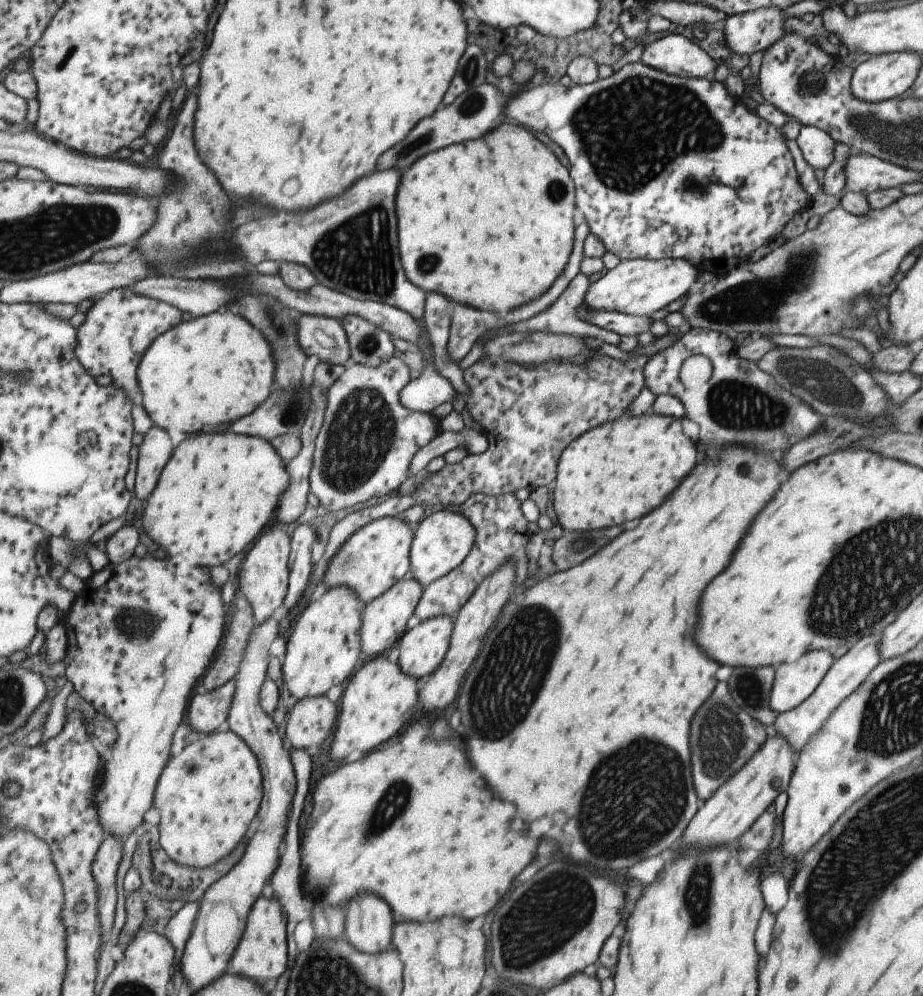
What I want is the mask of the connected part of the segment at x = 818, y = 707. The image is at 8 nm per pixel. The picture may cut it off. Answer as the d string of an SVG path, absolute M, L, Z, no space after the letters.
M866 636L860 638L854 645L850 645L847 652L837 657L833 664L827 669L821 682L815 687L811 694L802 700L795 708L784 713L778 713L774 723L768 731L785 738L788 745L794 752L794 758L803 748L805 741L813 734L821 723L829 716L829 713L846 697L852 690L855 690L865 677L877 666L880 661L880 650L878 644L880 636Z

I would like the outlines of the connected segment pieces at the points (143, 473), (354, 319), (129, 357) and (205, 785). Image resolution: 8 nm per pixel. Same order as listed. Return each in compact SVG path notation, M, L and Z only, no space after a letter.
M160 426L153 428L143 436L139 446L136 468L135 495L142 501L148 500L157 488L162 472L171 460L175 450L172 436Z
M359 315L344 316L341 322L348 333L353 361L374 367L395 354L393 336L381 325Z
M129 287L116 288L85 307L85 320L78 327L76 353L92 375L109 375L111 384L139 400L141 388L138 369L147 348L183 320L183 312L169 302L135 294Z
M205 733L171 758L156 790L155 808L160 814L160 843L171 860L182 865L204 869L229 856L251 828L253 818L260 812L264 799L264 774L260 760L237 733Z

